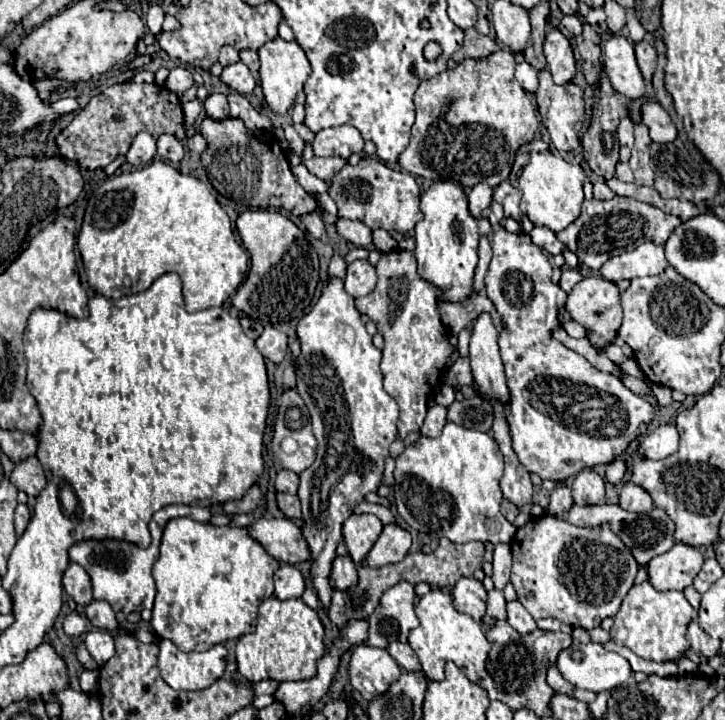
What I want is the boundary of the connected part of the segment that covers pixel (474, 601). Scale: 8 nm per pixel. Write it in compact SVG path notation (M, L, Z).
M461 577L451 593L455 597L455 609L471 615L477 623L481 623L481 619L485 617L485 599L487 599L483 583L477 581L475 577Z

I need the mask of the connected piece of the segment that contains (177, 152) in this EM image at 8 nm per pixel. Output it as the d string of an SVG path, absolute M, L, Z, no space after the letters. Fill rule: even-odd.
M161 135L157 139L157 155L163 159L163 161L171 161L171 163L177 163L183 159L185 155L185 149L181 145L181 141L175 137L175 135Z

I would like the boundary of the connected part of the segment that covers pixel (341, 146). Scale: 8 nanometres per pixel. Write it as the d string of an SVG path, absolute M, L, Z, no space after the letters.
M339 125L321 129L309 143L313 153L319 157L343 157L349 159L353 153L363 153L363 137L353 125Z

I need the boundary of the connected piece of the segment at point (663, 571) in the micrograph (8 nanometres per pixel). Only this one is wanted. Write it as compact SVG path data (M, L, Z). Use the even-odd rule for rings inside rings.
M675 543L667 553L649 561L649 583L657 591L683 591L689 587L703 567L703 555L699 549L687 543Z

